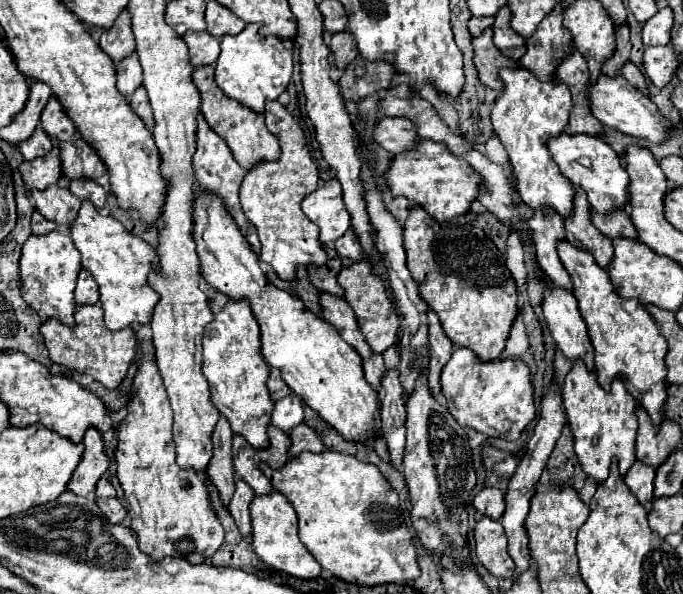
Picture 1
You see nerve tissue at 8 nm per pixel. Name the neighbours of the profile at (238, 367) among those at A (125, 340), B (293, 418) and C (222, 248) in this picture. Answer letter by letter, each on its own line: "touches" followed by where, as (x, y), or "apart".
A: apart
B: touches (271, 413)
C: touches (258, 328)

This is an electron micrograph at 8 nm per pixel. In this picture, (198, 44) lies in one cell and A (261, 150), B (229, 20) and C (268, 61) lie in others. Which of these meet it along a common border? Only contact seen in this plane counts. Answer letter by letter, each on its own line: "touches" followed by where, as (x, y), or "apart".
A: touches (204, 64)
B: touches (212, 34)
C: touches (220, 51)

